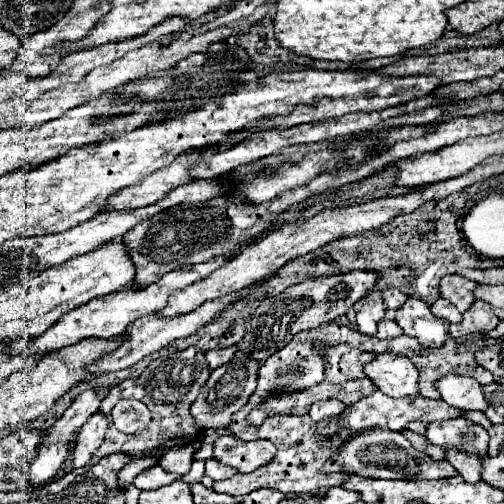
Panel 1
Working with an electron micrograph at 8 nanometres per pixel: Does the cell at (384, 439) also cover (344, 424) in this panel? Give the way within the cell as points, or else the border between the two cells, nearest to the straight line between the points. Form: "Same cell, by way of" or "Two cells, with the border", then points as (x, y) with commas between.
Two cells, with the border (352, 474), (346, 471), (327, 473), (323, 471), (323, 467), (357, 433), (365, 432), (372, 428), (387, 428), (388, 430), (401, 432)

